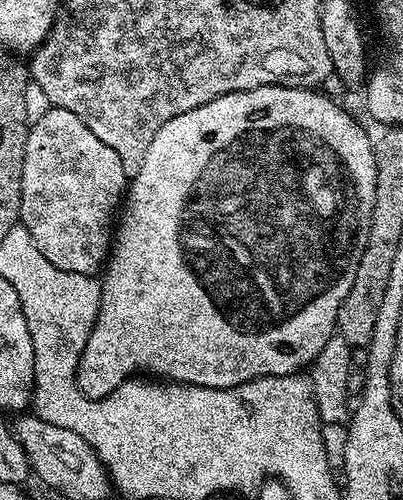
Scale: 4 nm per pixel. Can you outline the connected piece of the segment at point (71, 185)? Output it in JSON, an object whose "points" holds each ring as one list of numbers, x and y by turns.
{"points":[[51,107,30,124,25,141,19,223,29,229,37,249,41,249,57,269,94,276,104,266,113,246,113,228,128,186,129,176,121,169,121,157,117,157,105,141,100,141,81,117,69,113,69,109]]}

